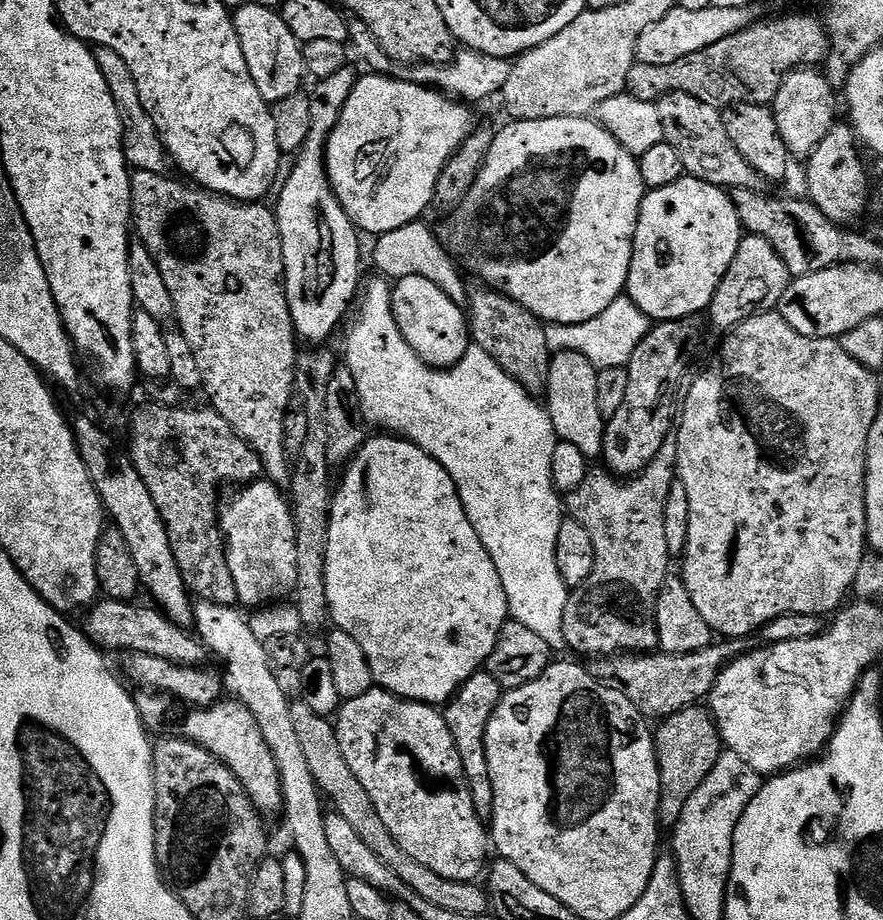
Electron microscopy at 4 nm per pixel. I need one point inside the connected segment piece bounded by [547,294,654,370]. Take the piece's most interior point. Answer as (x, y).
(608, 340)

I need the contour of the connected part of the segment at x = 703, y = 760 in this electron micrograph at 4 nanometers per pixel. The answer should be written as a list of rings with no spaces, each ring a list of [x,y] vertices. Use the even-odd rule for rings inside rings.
[[[693,706],[684,708],[673,716],[664,717],[659,721],[654,735],[660,767],[660,815],[664,818],[676,818],[690,794],[694,794],[694,790],[702,786],[706,774],[714,770],[722,751],[720,732],[707,707]]]

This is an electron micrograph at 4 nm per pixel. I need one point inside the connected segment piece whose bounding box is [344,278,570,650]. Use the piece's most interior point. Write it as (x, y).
(490, 434)

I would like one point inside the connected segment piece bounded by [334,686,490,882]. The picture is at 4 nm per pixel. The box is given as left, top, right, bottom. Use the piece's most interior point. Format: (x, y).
(402, 751)

